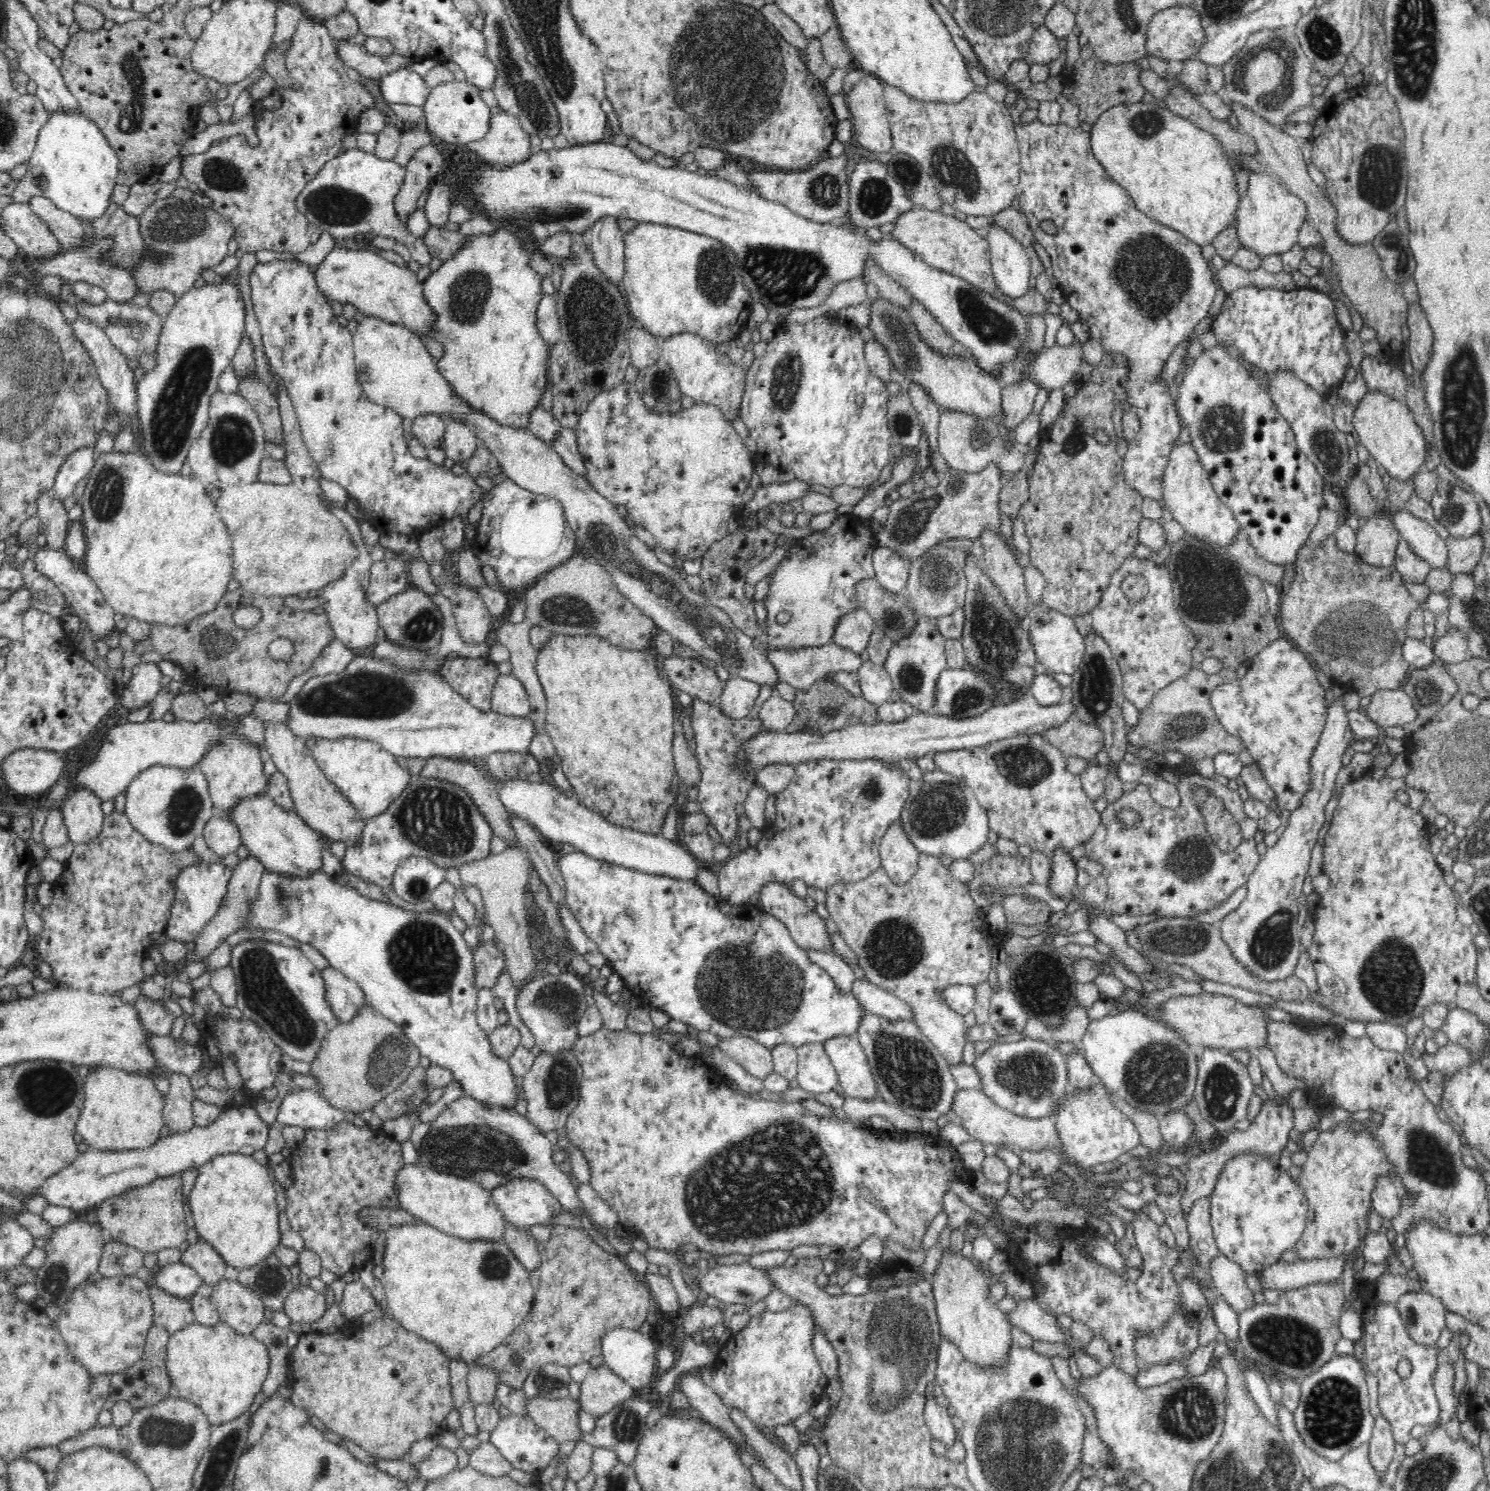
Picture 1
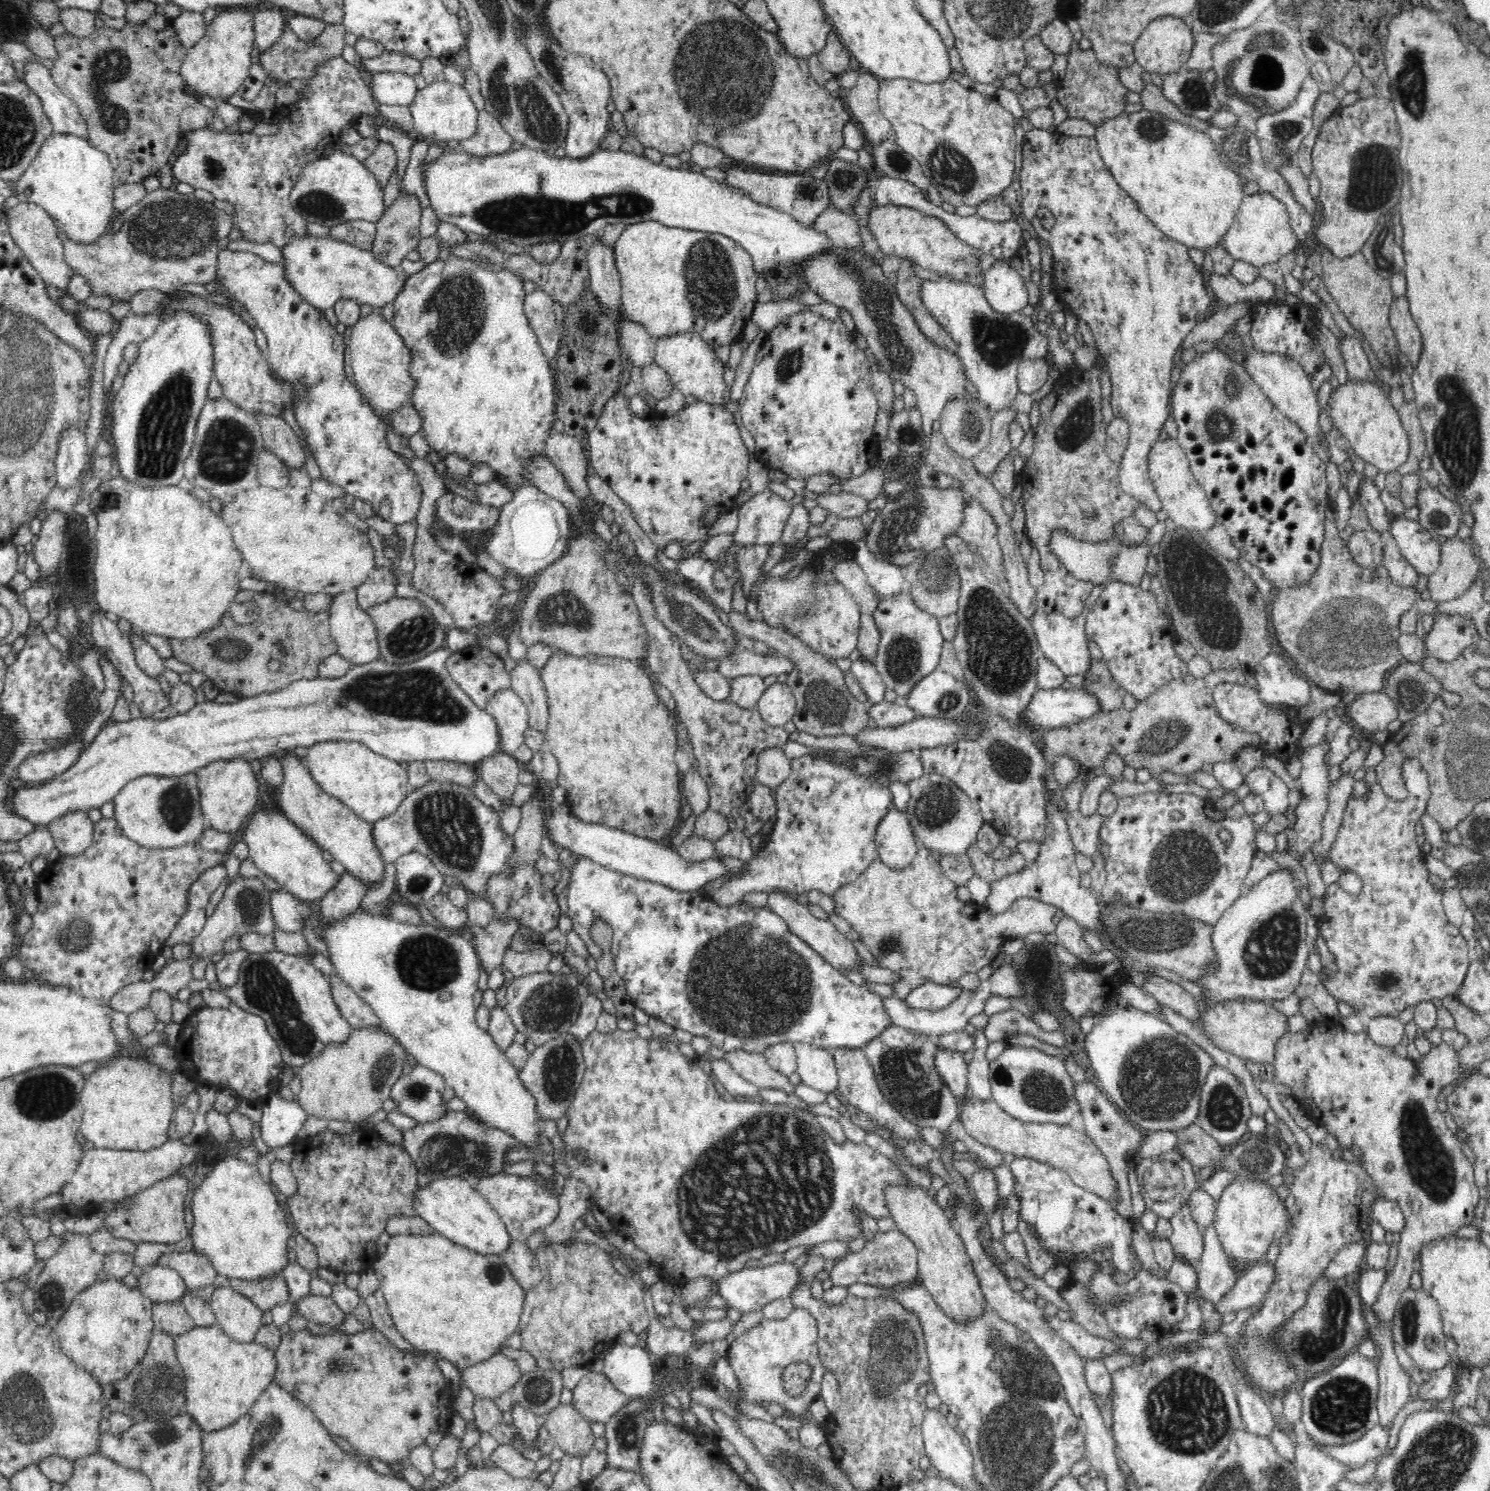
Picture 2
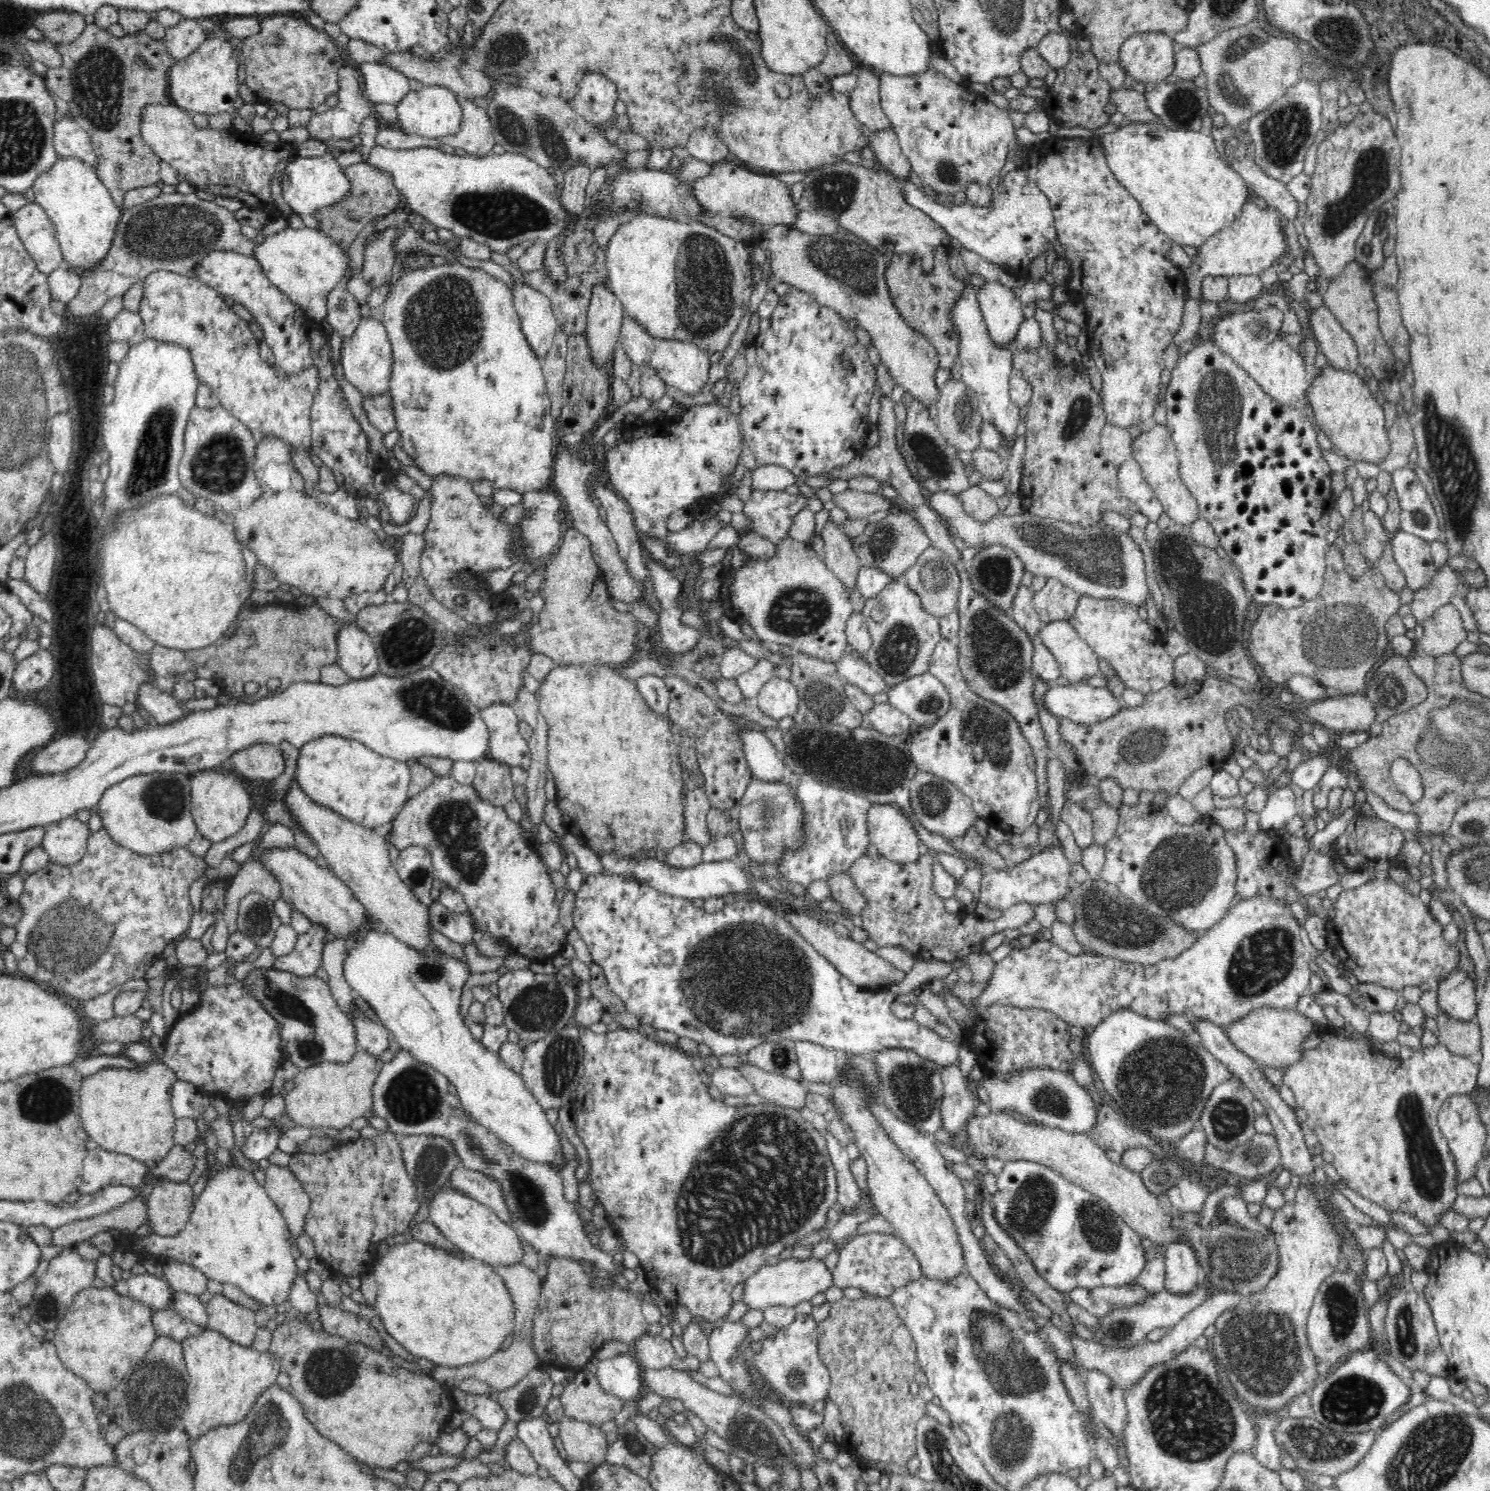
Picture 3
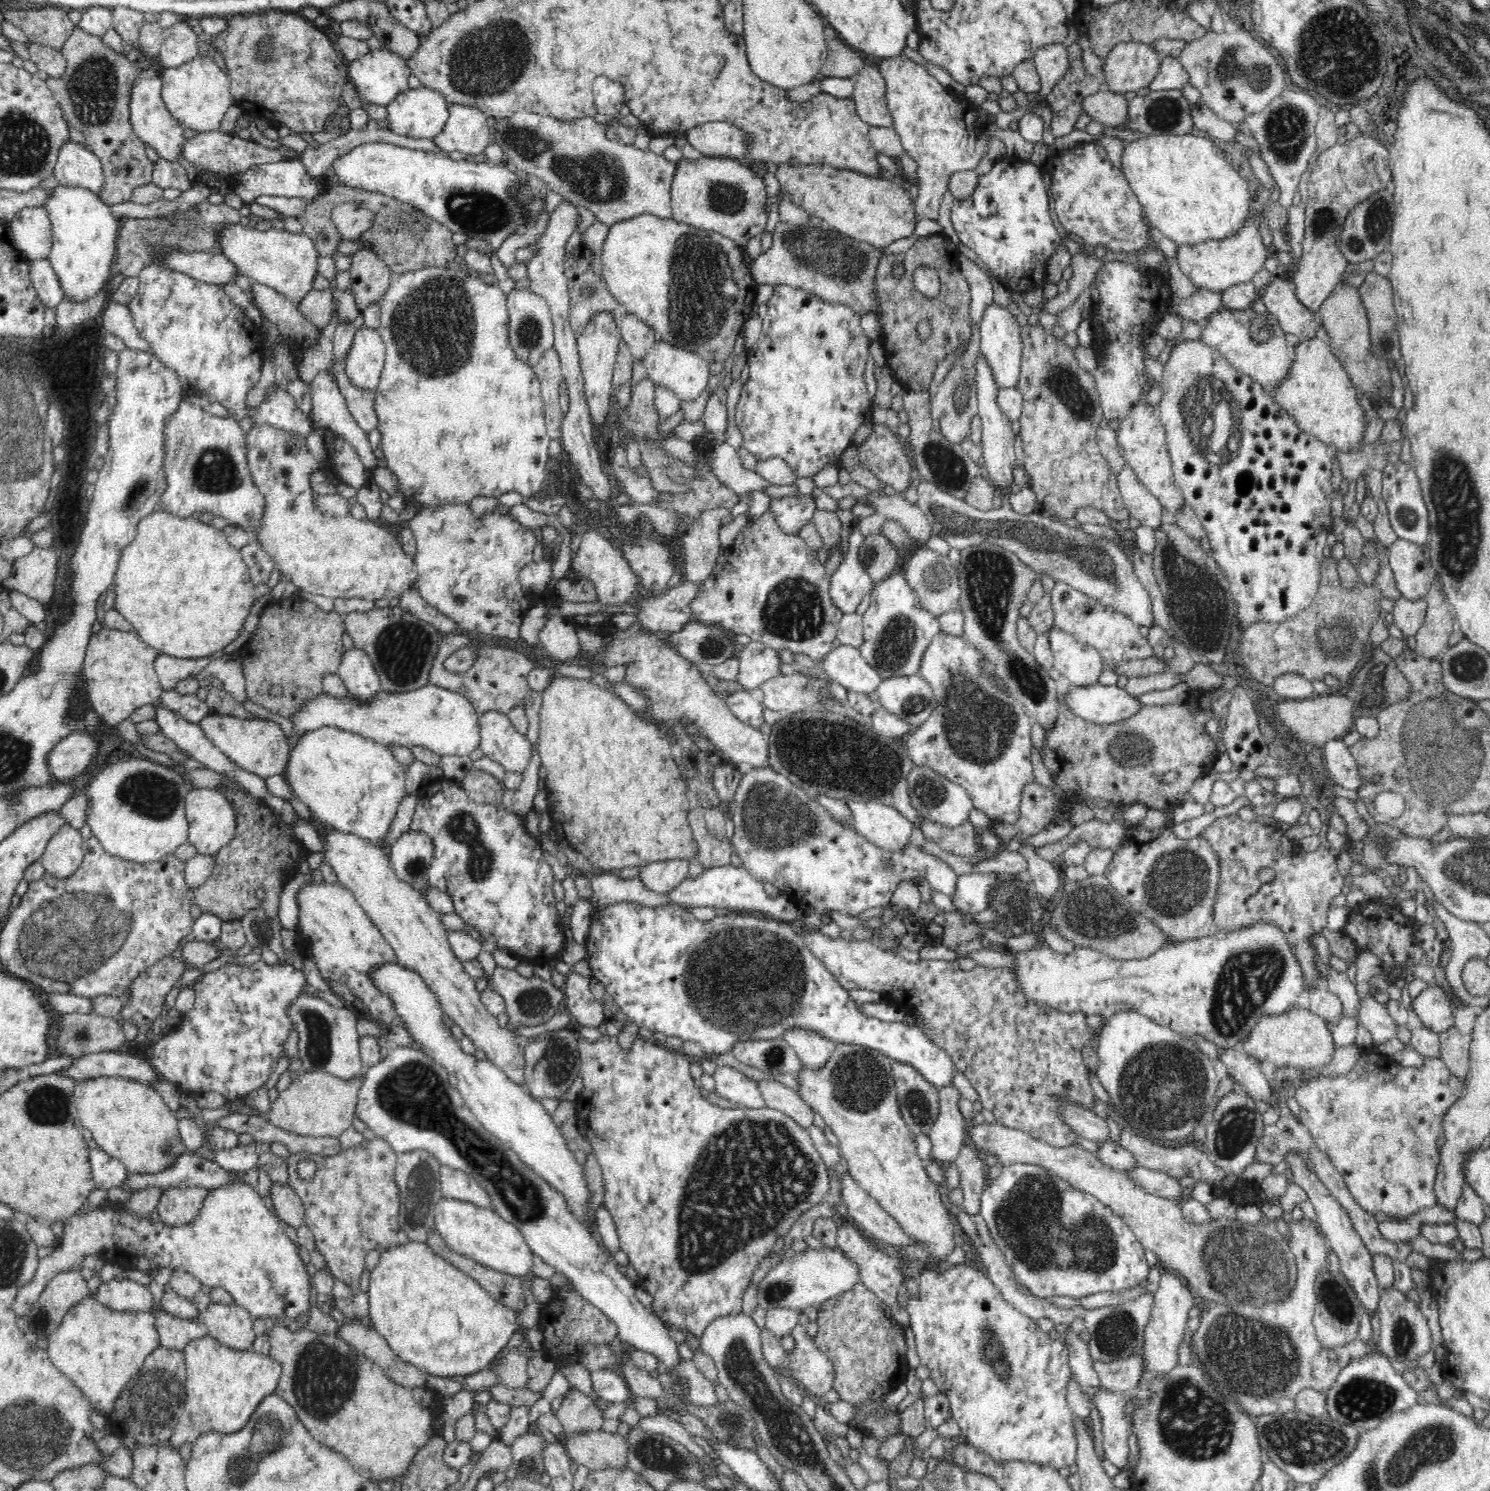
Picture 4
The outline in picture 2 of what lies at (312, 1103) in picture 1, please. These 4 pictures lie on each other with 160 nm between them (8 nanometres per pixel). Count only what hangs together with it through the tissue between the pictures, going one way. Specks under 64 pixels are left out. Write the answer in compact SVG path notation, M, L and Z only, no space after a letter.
M277 1093L266 1097L260 1127L264 1143L271 1148L292 1144L309 1114L298 1100L288 1101Z

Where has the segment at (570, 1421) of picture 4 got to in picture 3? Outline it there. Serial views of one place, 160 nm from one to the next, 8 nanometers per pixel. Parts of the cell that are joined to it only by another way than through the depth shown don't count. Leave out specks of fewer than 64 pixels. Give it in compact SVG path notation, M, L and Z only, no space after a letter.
M586 1368L576 1371L560 1398L564 1415L597 1426L612 1420L625 1406L620 1398L607 1394Z

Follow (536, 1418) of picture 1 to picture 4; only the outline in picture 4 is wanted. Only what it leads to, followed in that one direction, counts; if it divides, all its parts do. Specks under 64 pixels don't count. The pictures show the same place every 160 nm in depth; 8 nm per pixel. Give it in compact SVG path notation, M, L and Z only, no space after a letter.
M598 1429L585 1433L574 1433L565 1437L564 1447L572 1462L587 1466L590 1471L604 1469L619 1469L627 1466L627 1439L619 1433L609 1433Z

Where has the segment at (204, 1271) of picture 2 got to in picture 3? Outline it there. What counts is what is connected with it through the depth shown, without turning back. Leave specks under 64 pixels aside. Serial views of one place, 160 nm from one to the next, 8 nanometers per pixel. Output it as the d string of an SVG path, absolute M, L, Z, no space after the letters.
M170 1260L168 1264L164 1264L161 1267L170 1287L174 1291L198 1296L207 1290L208 1278L195 1266L179 1262L178 1260Z

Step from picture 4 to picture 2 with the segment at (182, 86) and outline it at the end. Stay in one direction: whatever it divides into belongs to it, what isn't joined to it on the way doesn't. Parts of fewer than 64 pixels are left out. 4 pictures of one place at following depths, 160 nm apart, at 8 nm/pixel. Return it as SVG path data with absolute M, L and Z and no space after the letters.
M250 7L224 8L206 27L204 36L187 50L180 66L180 75L193 95L202 98L210 96L218 104L226 102L229 96L248 78L252 66L254 48L254 14L257 9Z

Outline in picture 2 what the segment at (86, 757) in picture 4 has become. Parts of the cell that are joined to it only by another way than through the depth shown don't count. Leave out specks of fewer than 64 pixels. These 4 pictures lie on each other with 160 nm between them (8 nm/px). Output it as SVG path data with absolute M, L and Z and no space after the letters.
M76 742L34 753L19 764L16 776L25 786L30 787L49 782L69 770L81 752L81 742Z

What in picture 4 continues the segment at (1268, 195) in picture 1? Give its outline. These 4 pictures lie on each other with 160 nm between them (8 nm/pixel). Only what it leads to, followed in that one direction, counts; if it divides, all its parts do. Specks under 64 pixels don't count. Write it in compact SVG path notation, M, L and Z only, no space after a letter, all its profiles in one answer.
M1248 218L1244 226L1222 240L1212 239L1194 245L1178 245L1176 255L1178 266L1195 287L1206 288L1217 294L1222 294L1232 286L1244 284L1243 282L1254 278L1254 275L1264 267L1264 261L1269 258L1268 249L1258 229Z

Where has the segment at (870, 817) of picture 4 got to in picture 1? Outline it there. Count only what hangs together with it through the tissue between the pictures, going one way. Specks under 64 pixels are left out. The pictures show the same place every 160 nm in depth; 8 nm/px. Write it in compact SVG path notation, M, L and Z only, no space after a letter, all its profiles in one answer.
M898 820L886 830L879 846L881 867L890 880L902 886L910 881L918 868L919 850L910 842Z

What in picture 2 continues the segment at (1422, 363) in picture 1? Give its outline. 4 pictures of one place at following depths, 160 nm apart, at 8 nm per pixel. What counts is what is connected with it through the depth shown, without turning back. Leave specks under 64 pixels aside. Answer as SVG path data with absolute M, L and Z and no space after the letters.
M1395 297L1390 304L1390 327L1394 329L1394 335L1398 341L1400 352L1408 357L1408 362L1417 365L1422 354L1422 334L1412 321L1409 302L1406 297Z

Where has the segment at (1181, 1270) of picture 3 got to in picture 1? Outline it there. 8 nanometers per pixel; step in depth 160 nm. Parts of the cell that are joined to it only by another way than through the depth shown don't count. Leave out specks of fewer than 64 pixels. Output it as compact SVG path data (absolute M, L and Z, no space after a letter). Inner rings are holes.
M1278 1095L1268 1101L1264 1100L1260 1114L1256 1116L1254 1123L1251 1124L1248 1130L1244 1132L1228 1132L1221 1137L1220 1142L1216 1142L1214 1146L1207 1149L1205 1152L1200 1152L1198 1156L1189 1160L1186 1164L1188 1166L1186 1177L1186 1188L1182 1194L1181 1205L1184 1219L1190 1212L1192 1205L1196 1200L1204 1197L1210 1197L1222 1169L1226 1168L1228 1160L1234 1160L1234 1156L1238 1154L1264 1154L1277 1155L1285 1149L1289 1141L1289 1134L1294 1129L1293 1108L1290 1103L1289 1095ZM1276 1098L1276 1100L1274 1100ZM1280 1098L1280 1100L1278 1100Z

